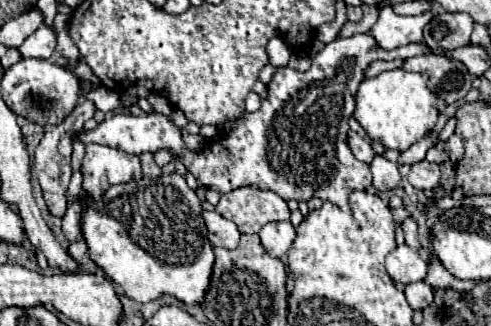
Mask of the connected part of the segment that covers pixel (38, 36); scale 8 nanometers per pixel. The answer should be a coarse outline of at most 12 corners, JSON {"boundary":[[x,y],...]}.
{"boundary":[[37,28],[21,46],[23,58],[55,54],[55,32]]}

